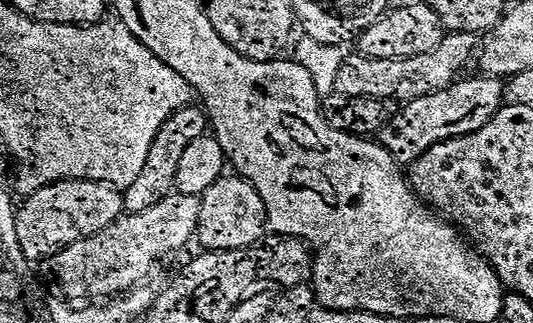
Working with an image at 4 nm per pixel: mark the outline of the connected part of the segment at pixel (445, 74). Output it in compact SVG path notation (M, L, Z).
M452 32L444 35L443 41L433 50L429 50L429 54L420 56L404 56L394 60L347 54L344 55L341 66L337 70L334 91L340 96L349 98L373 98L384 102L416 100L456 83L462 77L459 75L462 74L463 67L470 60L472 63L476 52L477 40L472 33Z

